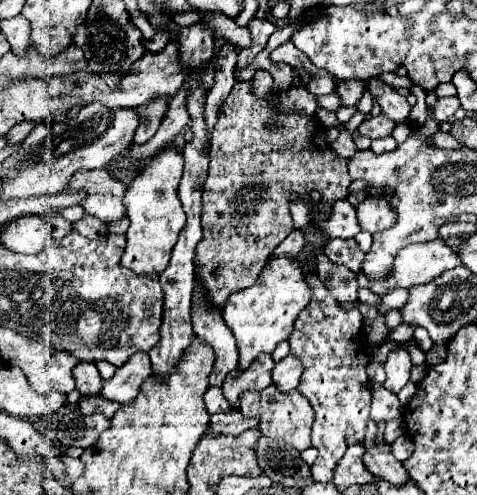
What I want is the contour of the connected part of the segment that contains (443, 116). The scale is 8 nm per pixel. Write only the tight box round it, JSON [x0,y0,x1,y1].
[432,95,460,123]

